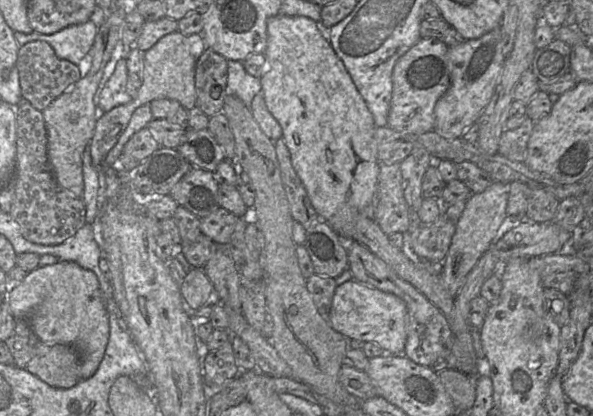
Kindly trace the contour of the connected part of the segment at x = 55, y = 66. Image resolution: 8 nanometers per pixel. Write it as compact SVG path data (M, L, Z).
M32 41L21 46L17 68L23 100L28 101L42 113L55 99L81 79L78 65L58 58L53 48L45 41Z

